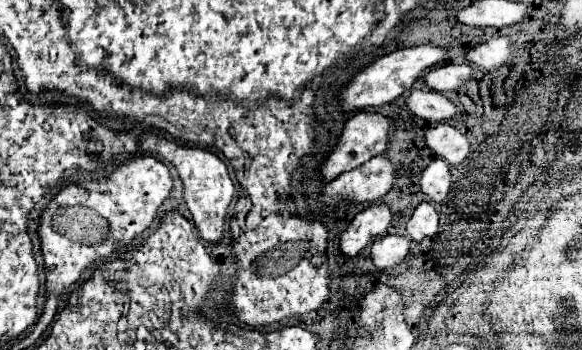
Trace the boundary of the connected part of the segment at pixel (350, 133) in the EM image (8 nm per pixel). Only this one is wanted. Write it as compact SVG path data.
M361 111L353 117L347 119L343 133L339 135L333 151L327 155L327 159L319 165L319 177L321 181L329 183L335 177L339 177L345 171L351 171L359 165L363 165L365 161L369 161L375 155L381 155L387 149L387 141L389 141L389 127L391 127L391 119L381 115L381 113L369 113L369 111Z

